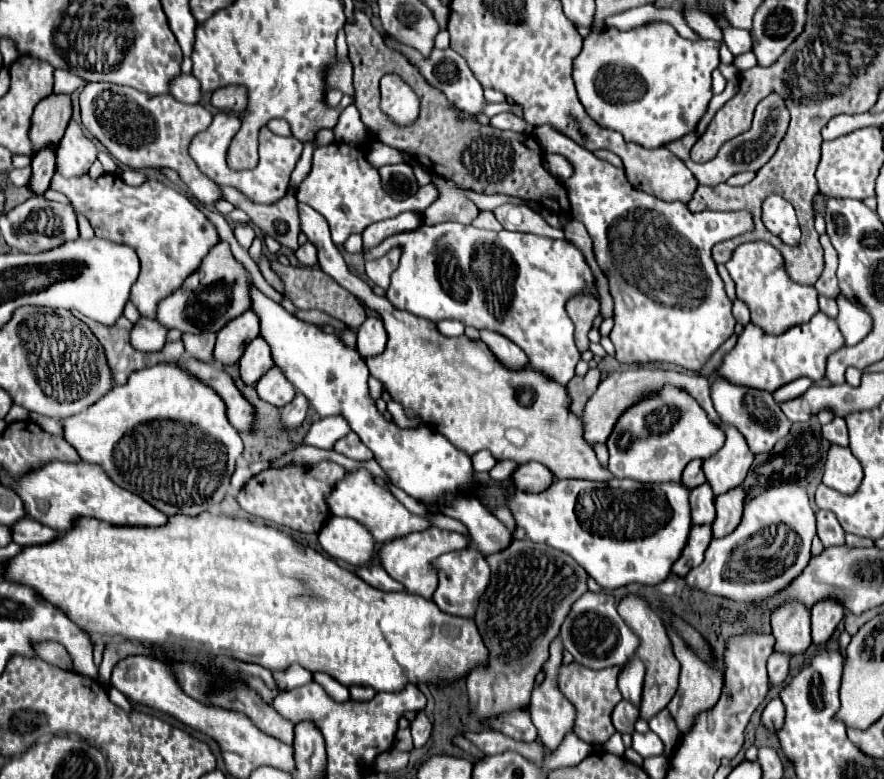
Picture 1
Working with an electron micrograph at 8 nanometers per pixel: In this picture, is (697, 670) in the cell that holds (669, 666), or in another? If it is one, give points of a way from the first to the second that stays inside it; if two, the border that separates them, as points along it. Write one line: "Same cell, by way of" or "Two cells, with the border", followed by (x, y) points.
Two cells, with the border (667, 708), (667, 705), (677, 692), (678, 678), (680, 677), (680, 663), (673, 651), (670, 633)

